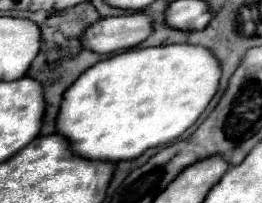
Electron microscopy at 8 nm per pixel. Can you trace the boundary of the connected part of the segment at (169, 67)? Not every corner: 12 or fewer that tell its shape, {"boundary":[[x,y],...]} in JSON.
{"boundary":[[200,46],[132,48],[64,92],[88,160],[182,136],[220,84]]}

